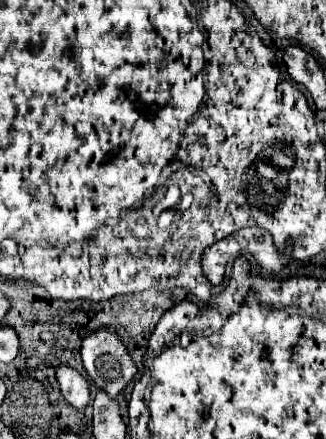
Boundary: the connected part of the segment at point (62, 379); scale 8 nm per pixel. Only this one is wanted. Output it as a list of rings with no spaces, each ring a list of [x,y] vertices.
[[[61,365],[57,367],[57,381],[59,381],[59,389],[61,389],[61,395],[65,397],[65,401],[81,411],[87,407],[89,403],[89,383],[85,377],[81,377],[73,367],[67,367],[67,365]]]

